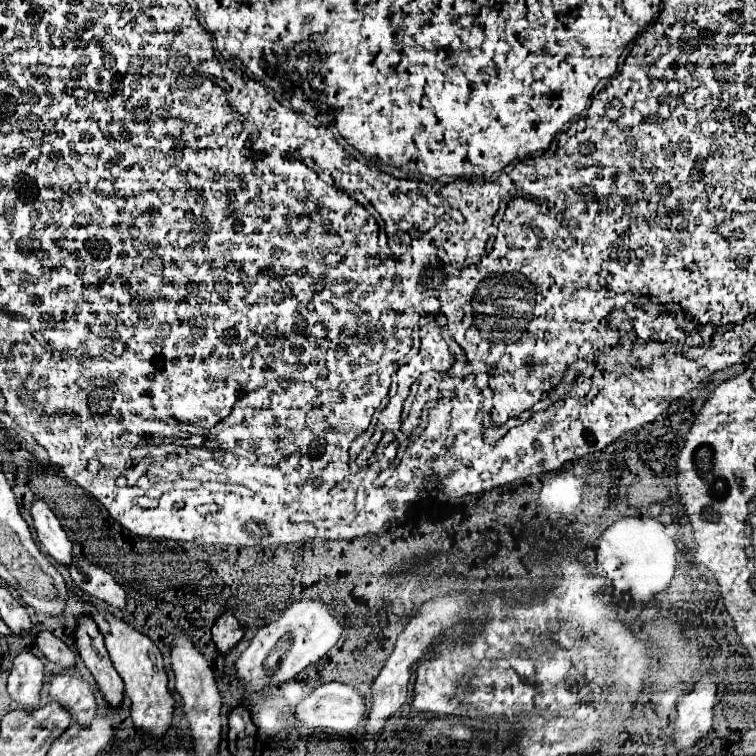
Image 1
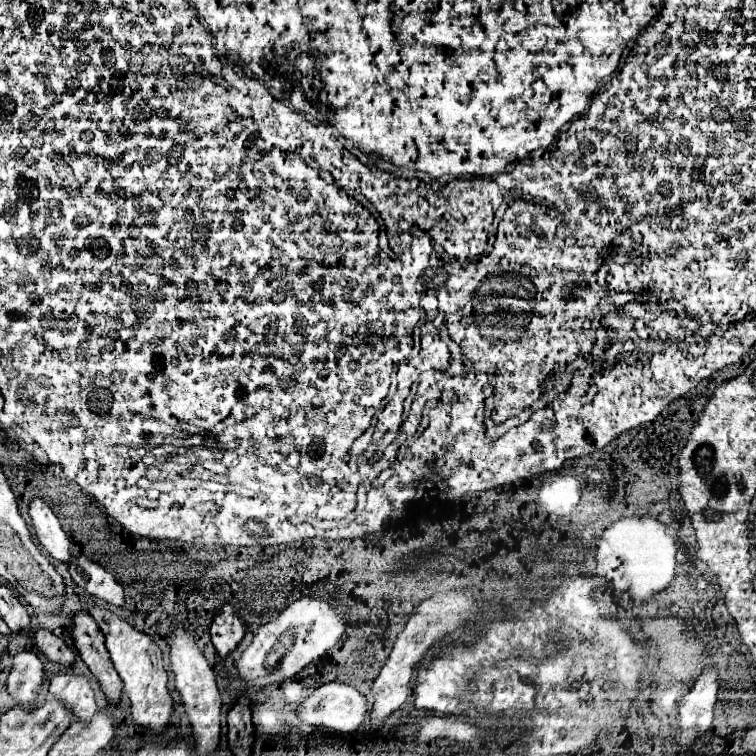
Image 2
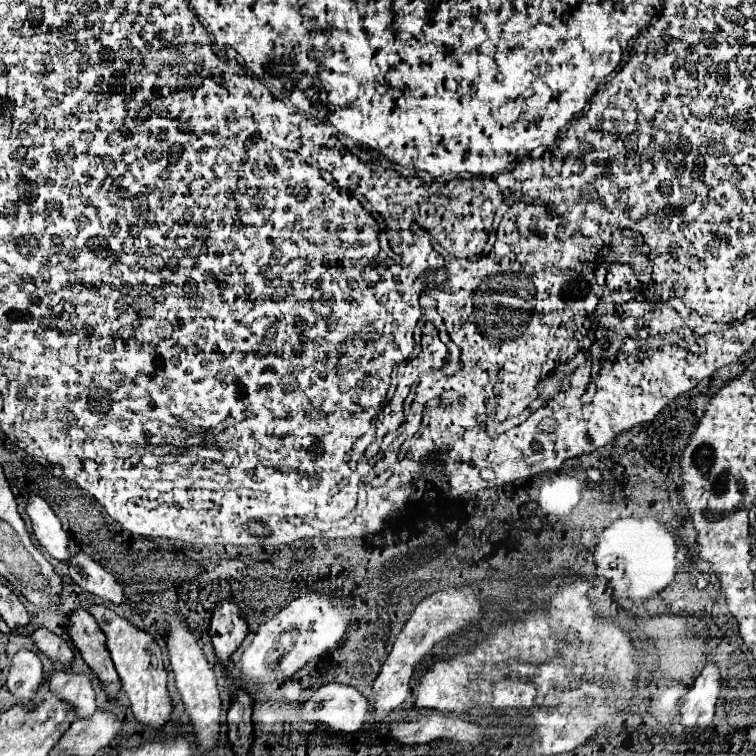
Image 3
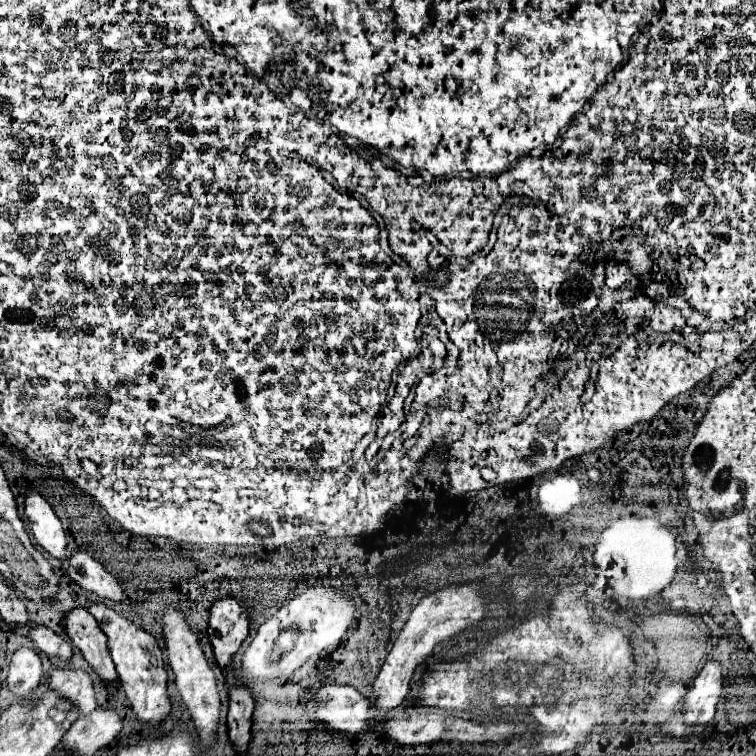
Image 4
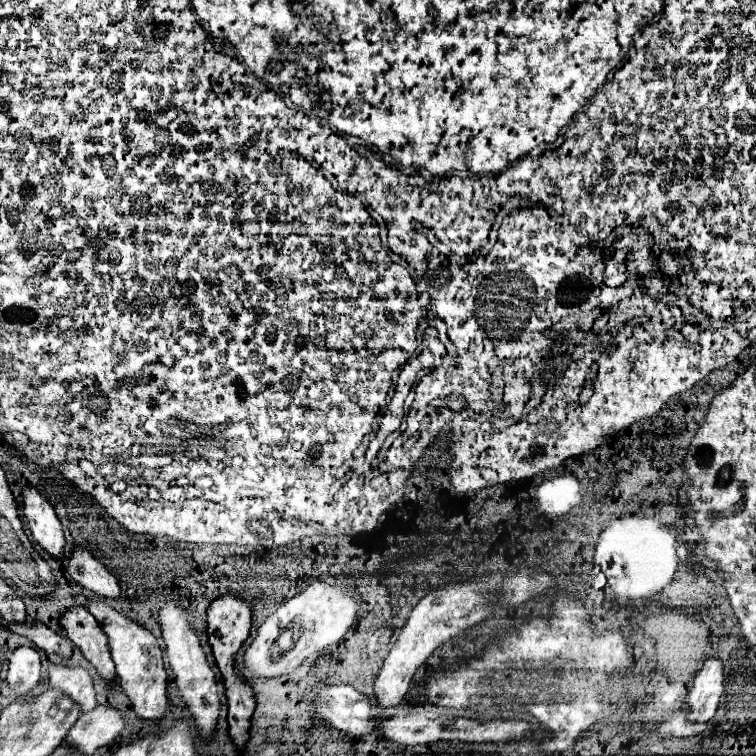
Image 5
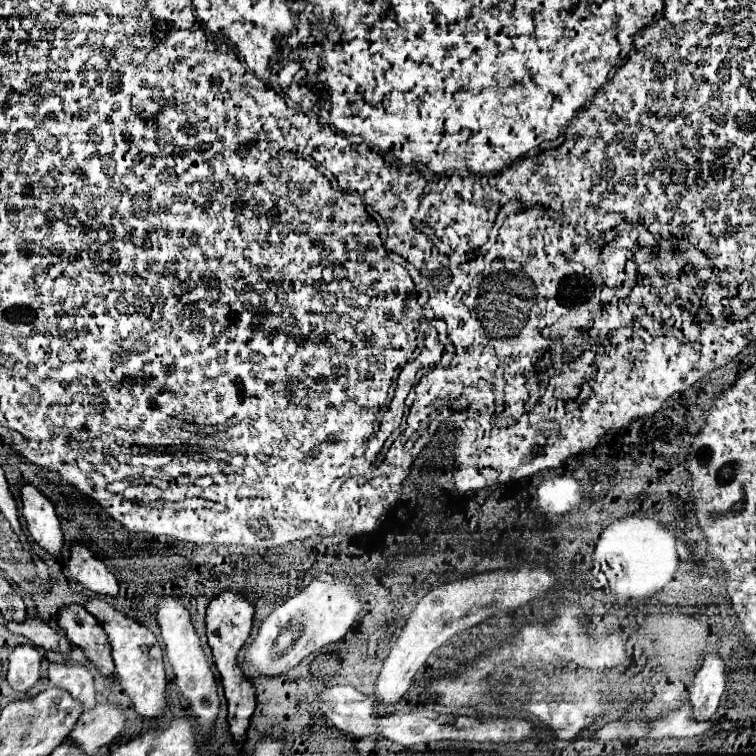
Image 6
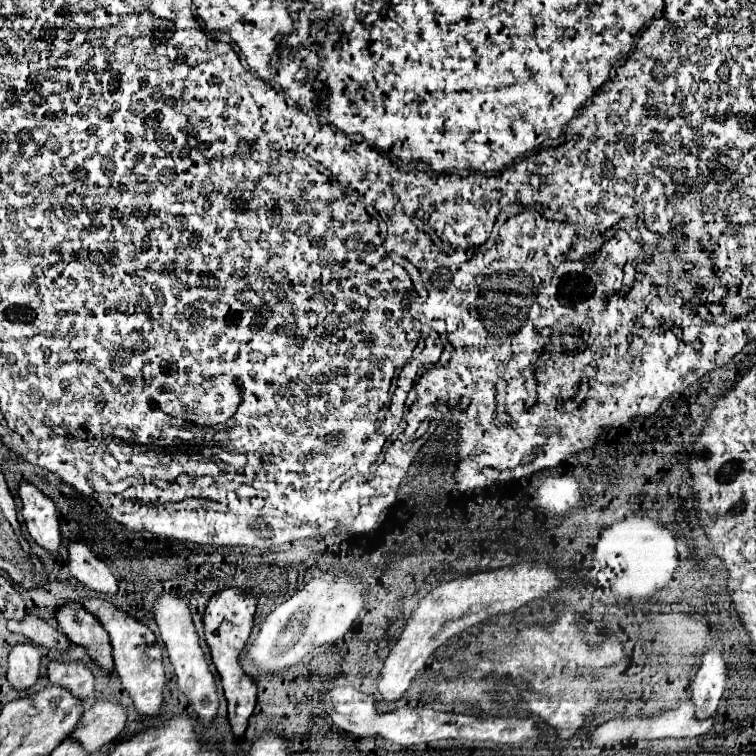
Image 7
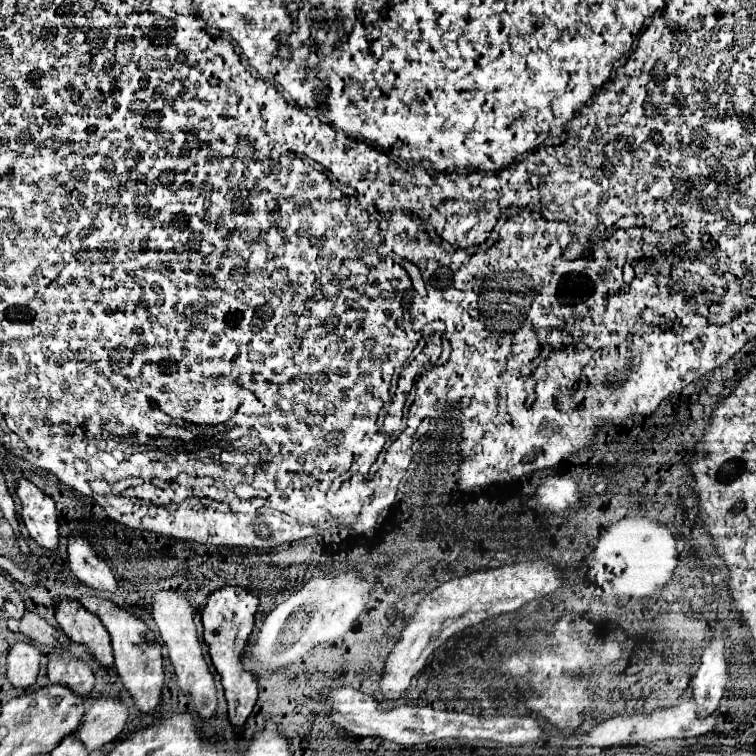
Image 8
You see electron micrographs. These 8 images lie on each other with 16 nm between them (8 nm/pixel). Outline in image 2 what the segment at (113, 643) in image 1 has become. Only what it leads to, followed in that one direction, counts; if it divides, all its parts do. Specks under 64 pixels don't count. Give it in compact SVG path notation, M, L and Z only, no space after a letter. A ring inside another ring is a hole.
M92 608L90 614L106 638L106 648L110 652L116 672L120 674L120 678L124 682L124 692L132 700L134 722L146 730L152 730L154 734L162 734L172 722L170 716L174 710L174 700L166 688L166 670L164 670L160 648L152 642L150 636L138 632L126 620L118 618L116 614L112 614L108 610Z

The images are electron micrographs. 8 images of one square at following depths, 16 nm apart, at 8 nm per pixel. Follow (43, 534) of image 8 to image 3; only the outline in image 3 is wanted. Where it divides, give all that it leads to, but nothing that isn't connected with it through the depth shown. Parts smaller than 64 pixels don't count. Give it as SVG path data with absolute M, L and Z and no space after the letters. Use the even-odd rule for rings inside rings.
M32 496L28 502L28 516L32 520L32 530L36 534L38 544L56 560L70 560L68 554L68 536L62 530L60 520L52 512L52 508L40 498Z

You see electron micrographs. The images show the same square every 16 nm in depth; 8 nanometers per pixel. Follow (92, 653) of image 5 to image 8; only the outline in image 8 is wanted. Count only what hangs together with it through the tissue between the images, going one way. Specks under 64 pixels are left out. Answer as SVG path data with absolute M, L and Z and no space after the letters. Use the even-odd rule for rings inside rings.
M62 600L56 606L56 620L62 632L72 642L84 644L88 648L88 654L92 654L104 670L110 670L114 666L108 632L104 630L102 622L94 614L90 614L80 606L80 602Z

